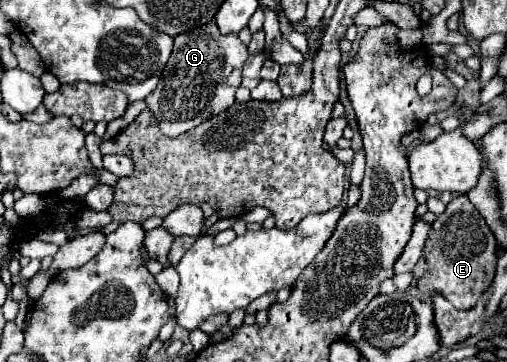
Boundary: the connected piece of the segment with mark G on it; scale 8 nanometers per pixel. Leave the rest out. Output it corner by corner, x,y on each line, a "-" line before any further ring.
214,22
174,38
174,50
160,78
160,86
146,98
146,108
152,110
162,134
174,138
232,106
246,58
246,44
236,34
220,34

